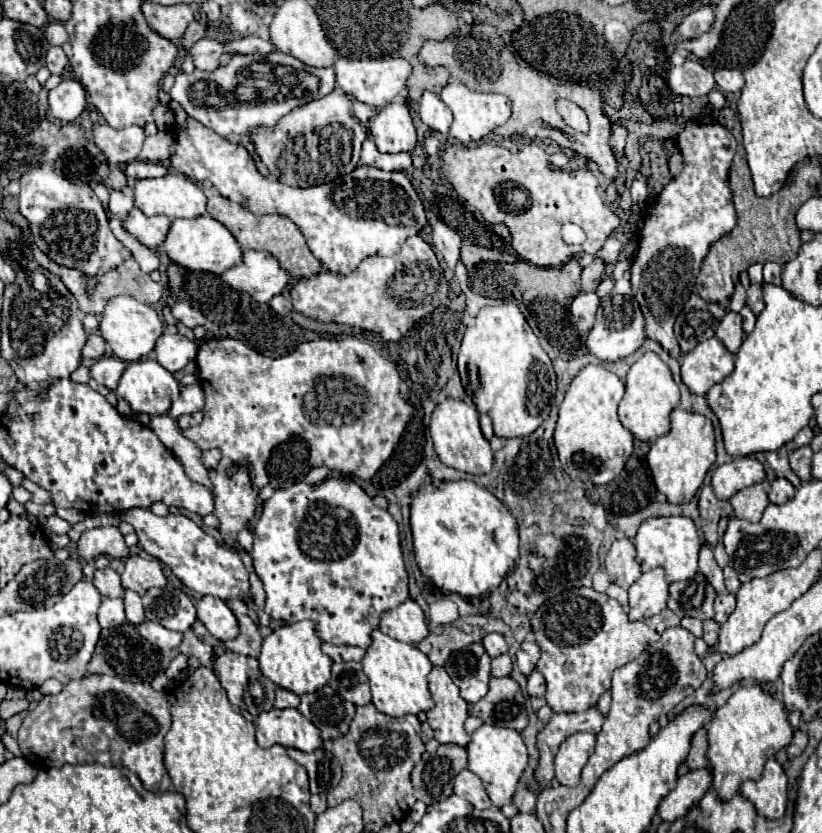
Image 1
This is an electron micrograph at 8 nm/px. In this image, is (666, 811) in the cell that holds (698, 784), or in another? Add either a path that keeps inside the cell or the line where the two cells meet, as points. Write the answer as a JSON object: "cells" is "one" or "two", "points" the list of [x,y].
{"cells":"one","points":[[682,800]]}

